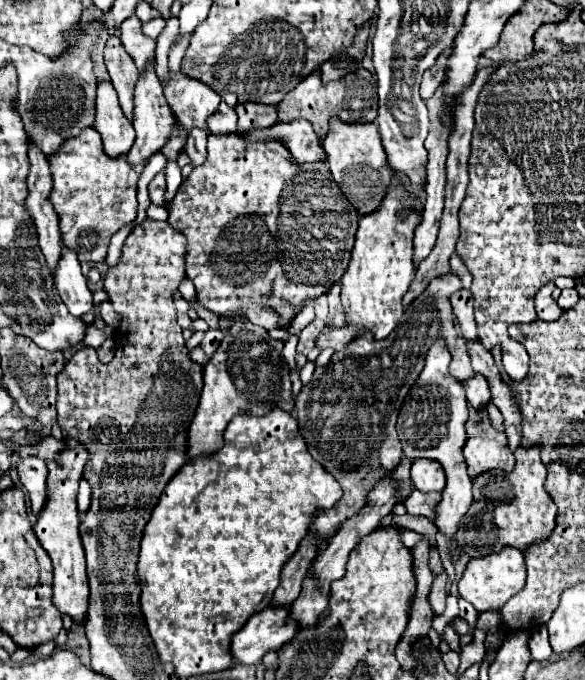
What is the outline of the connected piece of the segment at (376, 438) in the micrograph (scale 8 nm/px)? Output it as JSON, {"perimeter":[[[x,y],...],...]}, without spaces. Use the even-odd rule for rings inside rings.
{"perimeter":[[[454,271],[430,279],[424,293],[406,307],[402,323],[390,337],[376,341],[370,331],[362,333],[348,347],[336,351],[326,367],[318,367],[312,381],[302,387],[296,397],[300,435],[304,437],[310,455],[334,475],[344,491],[338,503],[330,509],[320,509],[312,517],[308,537],[330,539],[342,521],[358,513],[370,487],[400,463],[402,449],[394,429],[396,417],[406,393],[424,367],[426,351],[436,343],[440,333],[452,355],[450,375],[458,381],[472,375],[466,343],[454,329],[454,313],[450,305],[450,295],[458,289],[462,289],[462,281]],[[356,399],[364,399],[364,407]]]}

